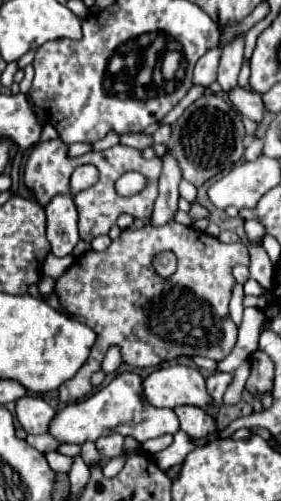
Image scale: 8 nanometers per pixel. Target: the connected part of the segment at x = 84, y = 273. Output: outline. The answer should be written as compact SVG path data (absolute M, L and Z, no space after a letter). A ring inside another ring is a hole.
M168 221L162 227L144 225L140 229L122 229L120 237L112 241L112 245L106 251L90 249L84 255L76 257L72 267L62 277L56 279L56 295L68 317L94 329L98 339L82 369L70 381L64 381L58 387L60 401L74 403L92 391L90 377L94 371L100 369L100 363L108 347L112 345L120 347L124 363L140 369L158 367L160 363L168 363L178 357L196 357L196 355L222 361L234 349L238 335L238 329L228 315L228 303L232 297L232 289L236 285L232 269L236 265L248 267L248 263L250 253L244 243L222 243L204 231L180 225L176 221ZM160 251L172 251L178 259L176 273L166 279L158 277L158 273L154 273L152 267L152 259Z

